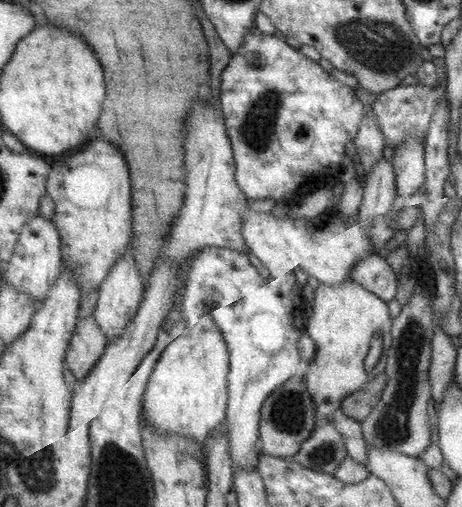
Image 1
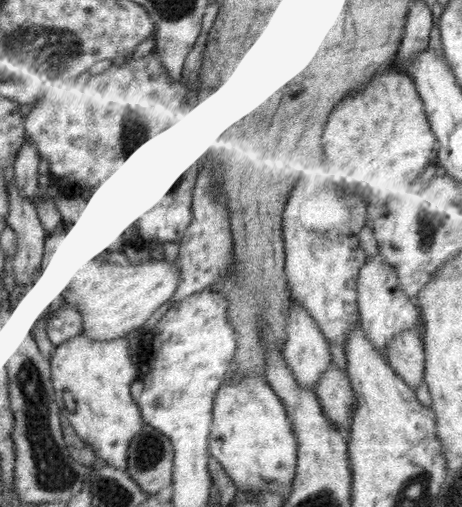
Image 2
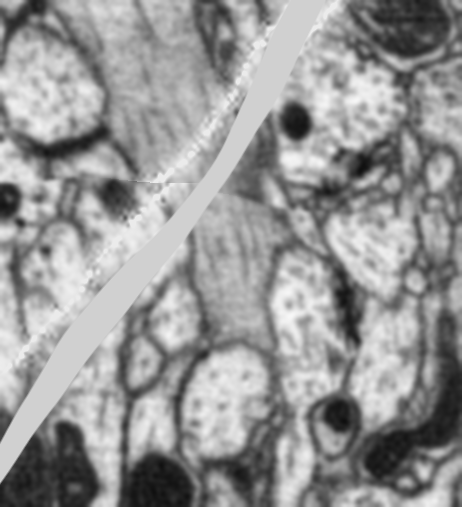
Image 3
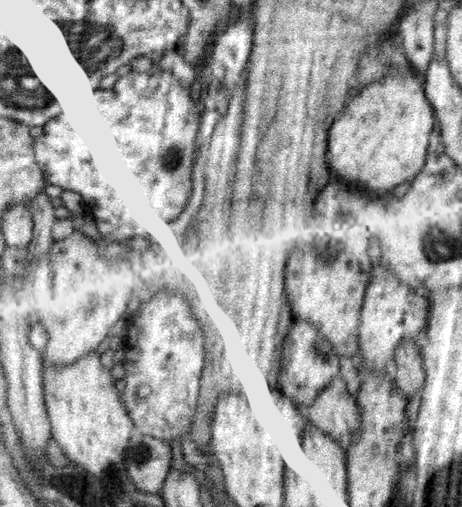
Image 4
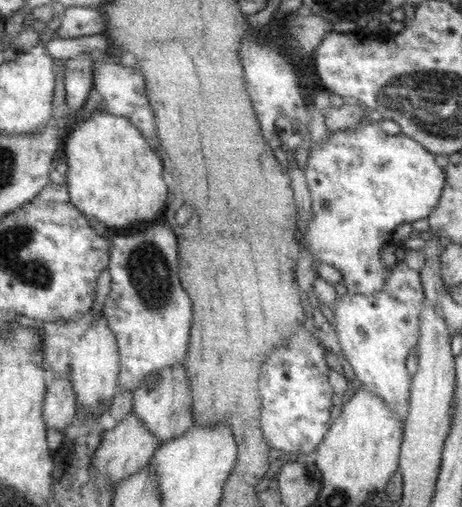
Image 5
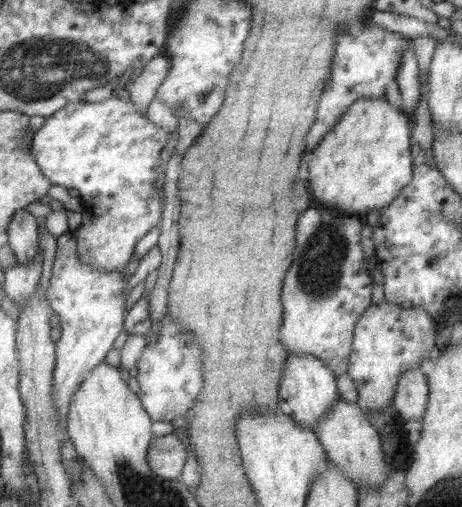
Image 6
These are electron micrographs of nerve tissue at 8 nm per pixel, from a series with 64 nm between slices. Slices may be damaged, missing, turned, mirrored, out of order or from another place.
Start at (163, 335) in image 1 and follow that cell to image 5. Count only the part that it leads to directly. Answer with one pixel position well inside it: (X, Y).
(193, 471)

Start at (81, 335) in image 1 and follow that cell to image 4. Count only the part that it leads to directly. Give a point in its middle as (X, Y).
(332, 411)

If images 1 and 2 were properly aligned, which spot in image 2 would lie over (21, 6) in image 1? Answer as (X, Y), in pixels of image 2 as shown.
(412, 44)

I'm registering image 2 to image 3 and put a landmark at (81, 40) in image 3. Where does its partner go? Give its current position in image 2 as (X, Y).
(349, 99)

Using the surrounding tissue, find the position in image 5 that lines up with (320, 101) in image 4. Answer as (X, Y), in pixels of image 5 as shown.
(176, 135)

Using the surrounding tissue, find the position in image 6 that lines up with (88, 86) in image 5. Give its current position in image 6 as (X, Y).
(393, 65)

